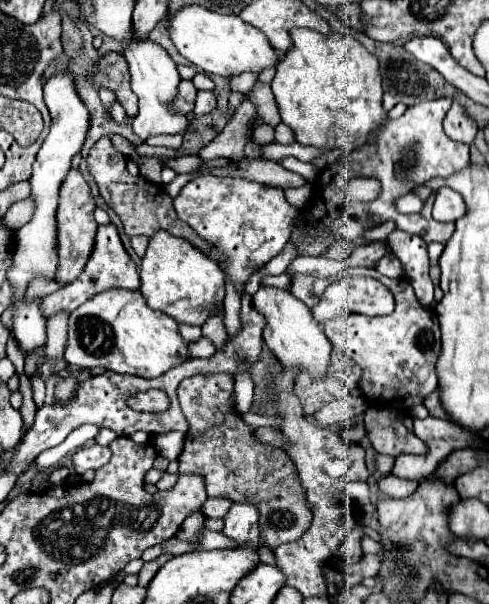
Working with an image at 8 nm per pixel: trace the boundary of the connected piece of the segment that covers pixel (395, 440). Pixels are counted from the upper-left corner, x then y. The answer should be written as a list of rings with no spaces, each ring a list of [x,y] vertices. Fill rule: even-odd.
[[[369,407],[364,413],[365,434],[371,442],[371,446],[379,452],[379,454],[391,454],[391,456],[399,456],[399,454],[425,454],[427,446],[425,442],[421,442],[413,432],[409,432],[403,422],[401,422],[401,414],[397,410],[391,408]]]

